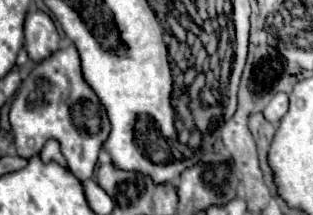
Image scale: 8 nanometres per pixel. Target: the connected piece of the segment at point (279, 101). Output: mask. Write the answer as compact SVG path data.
M276 93L274 99L268 103L268 107L264 109L264 117L268 121L276 123L276 121L282 119L282 115L286 113L286 109L288 109L288 95L286 93Z

